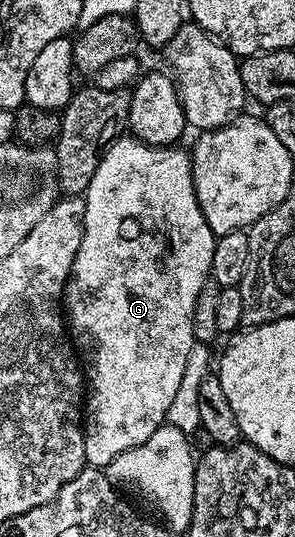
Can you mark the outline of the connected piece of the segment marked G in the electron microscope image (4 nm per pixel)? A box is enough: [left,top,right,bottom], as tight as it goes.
[64,136,215,468]

